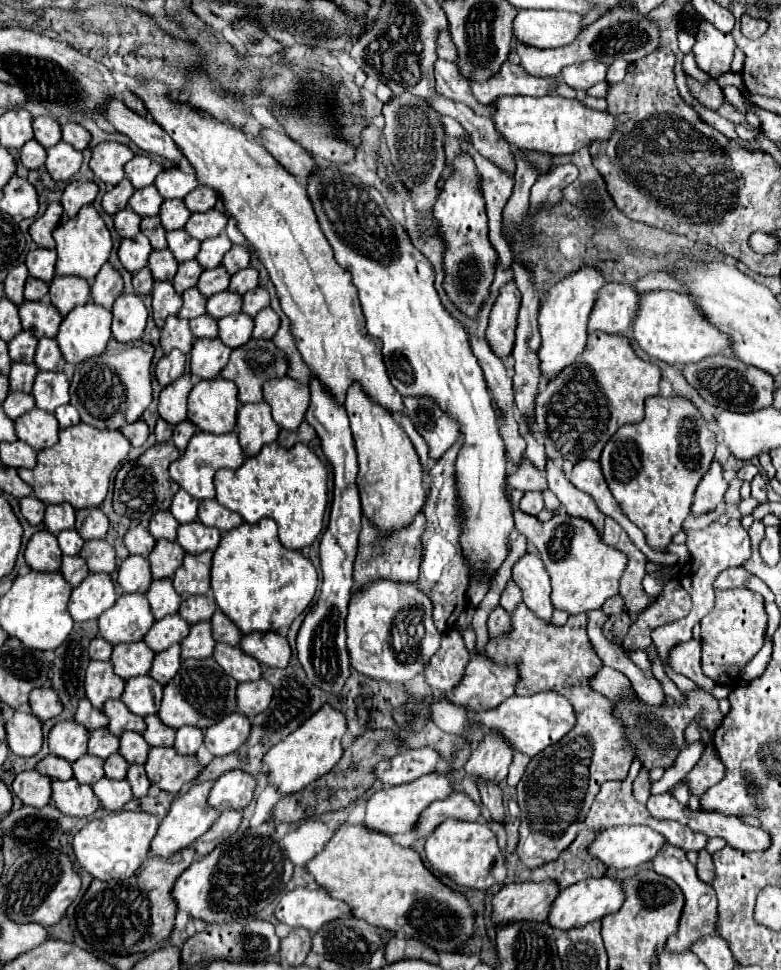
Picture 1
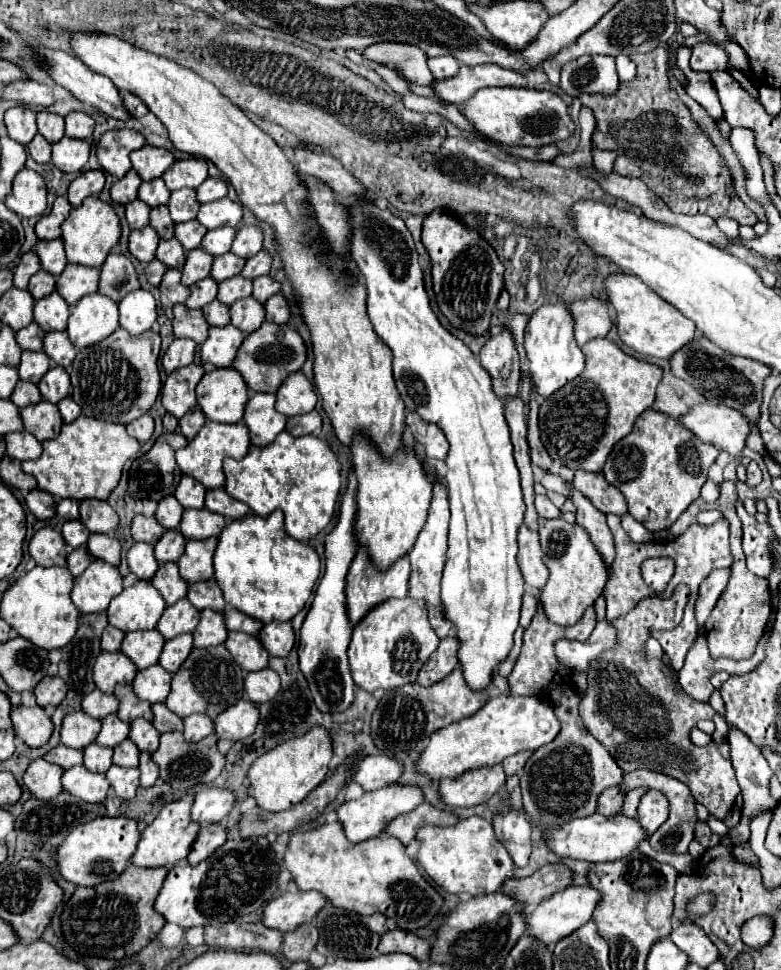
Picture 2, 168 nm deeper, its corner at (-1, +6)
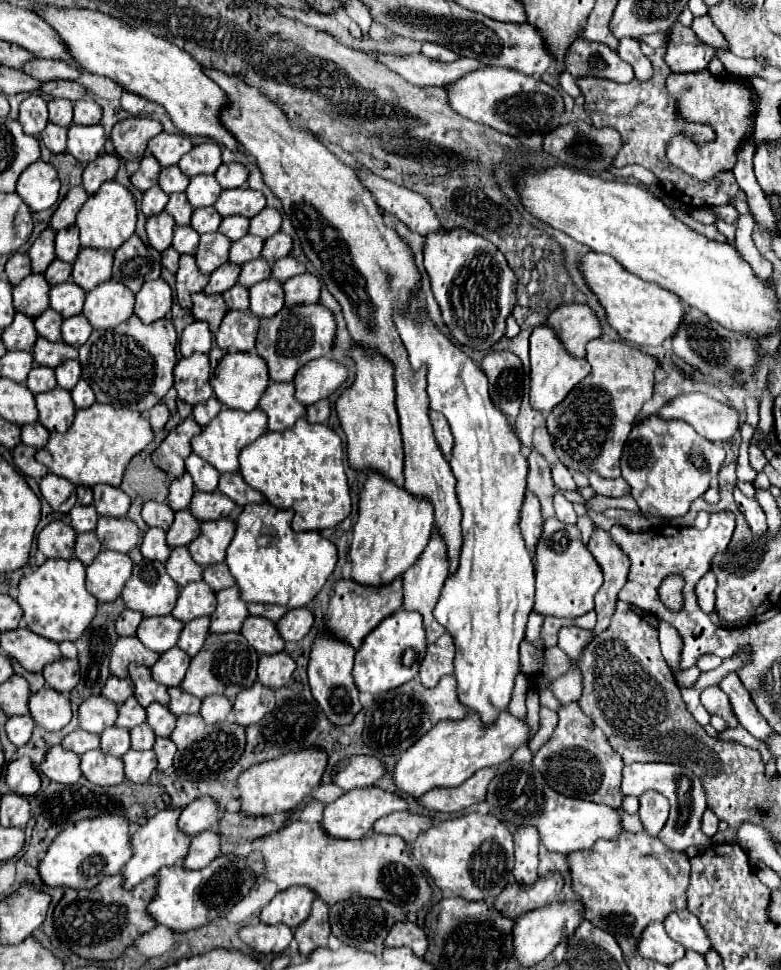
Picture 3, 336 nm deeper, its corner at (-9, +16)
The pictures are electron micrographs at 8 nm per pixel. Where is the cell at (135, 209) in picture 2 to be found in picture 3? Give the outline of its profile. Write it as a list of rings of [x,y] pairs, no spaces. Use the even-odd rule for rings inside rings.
[[[159,186],[149,188],[149,190],[143,194],[143,200],[141,200],[141,212],[143,212],[147,218],[153,216],[153,214],[159,214],[159,212],[163,212],[167,200],[169,200],[169,196],[167,196]]]

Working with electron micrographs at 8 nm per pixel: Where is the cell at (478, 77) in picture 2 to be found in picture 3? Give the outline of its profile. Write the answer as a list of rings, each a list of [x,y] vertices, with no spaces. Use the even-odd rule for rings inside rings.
[[[373,54],[379,62],[387,64],[393,72],[403,76],[407,82],[417,86],[437,86],[437,88],[449,88],[459,78],[485,68],[481,60],[475,58],[459,58],[451,64],[435,62],[425,58],[423,54],[407,54],[407,56],[385,56],[385,54]]]

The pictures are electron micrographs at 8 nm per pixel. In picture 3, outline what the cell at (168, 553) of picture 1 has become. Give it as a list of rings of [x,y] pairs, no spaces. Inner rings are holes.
[[[189,510],[175,512],[175,520],[167,530],[167,544],[171,548],[189,546],[191,540],[195,540],[195,536],[199,536],[199,522],[191,516],[191,512]]]

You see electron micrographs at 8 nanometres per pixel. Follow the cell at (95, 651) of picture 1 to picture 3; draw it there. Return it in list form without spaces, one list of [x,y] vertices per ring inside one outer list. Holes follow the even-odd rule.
[[[123,610],[121,616],[115,622],[117,634],[119,636],[135,636],[135,630],[139,626],[139,622],[143,620],[141,612],[131,612],[131,610]]]

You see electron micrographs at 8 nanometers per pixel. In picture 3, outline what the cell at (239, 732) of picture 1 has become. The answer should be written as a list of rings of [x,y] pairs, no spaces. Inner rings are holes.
[[[255,682],[251,688],[239,692],[239,696],[235,698],[235,702],[233,702],[235,722],[239,726],[257,724],[273,708],[275,708],[273,690]]]

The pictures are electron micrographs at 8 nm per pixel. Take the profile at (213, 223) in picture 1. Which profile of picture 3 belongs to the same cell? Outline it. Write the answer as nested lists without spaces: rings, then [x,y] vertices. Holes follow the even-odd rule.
[[[247,186],[223,190],[219,194],[219,200],[215,202],[215,210],[221,216],[241,214],[245,218],[253,218],[257,212],[261,212],[263,206],[265,206],[265,196],[257,190],[247,188]]]

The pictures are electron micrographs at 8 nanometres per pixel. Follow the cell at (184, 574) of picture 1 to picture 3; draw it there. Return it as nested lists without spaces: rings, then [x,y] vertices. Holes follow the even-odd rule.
[[[231,518],[203,522],[201,534],[191,542],[189,552],[199,566],[211,566],[225,560],[225,550],[235,534],[235,522]]]

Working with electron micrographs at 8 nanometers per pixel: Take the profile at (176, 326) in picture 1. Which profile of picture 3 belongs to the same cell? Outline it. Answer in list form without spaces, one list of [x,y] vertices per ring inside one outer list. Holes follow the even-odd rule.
[[[199,292],[199,294],[193,294],[191,300],[193,300],[193,308],[191,308],[193,318],[201,320],[201,322],[207,322],[209,330],[215,332],[221,324],[221,318],[227,312],[227,304],[225,304],[223,296],[221,294],[207,296],[207,294]]]

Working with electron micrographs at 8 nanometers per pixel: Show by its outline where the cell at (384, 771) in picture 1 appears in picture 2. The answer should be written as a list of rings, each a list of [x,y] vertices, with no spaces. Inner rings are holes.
[[[365,756],[361,758],[355,768],[351,780],[357,782],[365,792],[387,788],[395,784],[401,776],[401,762],[389,756]]]

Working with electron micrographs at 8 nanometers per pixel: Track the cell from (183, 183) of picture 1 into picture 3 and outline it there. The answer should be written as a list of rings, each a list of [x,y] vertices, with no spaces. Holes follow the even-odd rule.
[[[203,142],[193,146],[187,156],[179,160],[179,168],[189,178],[199,174],[213,174],[221,164],[221,148],[215,142]]]

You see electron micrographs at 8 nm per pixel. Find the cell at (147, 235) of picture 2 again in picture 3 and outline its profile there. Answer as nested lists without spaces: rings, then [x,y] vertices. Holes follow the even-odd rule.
[[[161,212],[161,214],[155,214],[155,216],[147,218],[145,230],[147,230],[149,246],[155,248],[157,252],[163,252],[165,248],[169,248],[173,228],[175,228],[175,220],[171,220],[171,216],[167,212]]]

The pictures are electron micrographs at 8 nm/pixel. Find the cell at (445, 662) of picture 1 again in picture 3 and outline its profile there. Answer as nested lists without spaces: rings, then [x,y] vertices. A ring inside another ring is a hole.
[[[445,632],[437,642],[429,644],[427,654],[423,658],[419,678],[423,686],[433,688],[441,676],[453,674],[453,660],[455,660],[455,642],[449,632]]]

